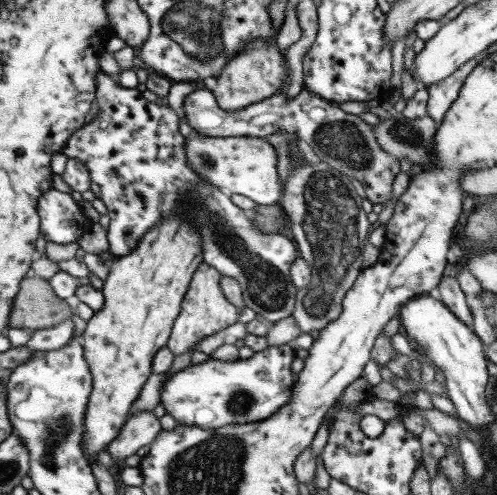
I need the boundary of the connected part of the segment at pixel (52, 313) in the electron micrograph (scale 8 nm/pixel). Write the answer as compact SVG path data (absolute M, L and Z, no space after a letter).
M28 275L20 282L20 290L14 296L8 326L33 332L58 326L72 316L73 301L58 297L46 279Z

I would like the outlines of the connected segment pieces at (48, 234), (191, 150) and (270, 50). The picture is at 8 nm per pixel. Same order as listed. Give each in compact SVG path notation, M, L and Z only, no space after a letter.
M55 189L48 190L38 198L37 211L40 215L41 236L47 242L76 243L93 225L71 194Z
M194 136L185 142L186 163L200 178L230 195L240 194L260 205L272 205L280 198L280 180L277 172L277 153L264 137L202 137Z
M254 38L246 44L244 52L236 54L222 68L222 72L216 76L216 88L212 92L221 110L238 113L240 110L246 109L246 106L262 102L274 94L283 94L285 90L282 88L288 78L286 70L288 67L284 65L284 56L278 50L276 41Z

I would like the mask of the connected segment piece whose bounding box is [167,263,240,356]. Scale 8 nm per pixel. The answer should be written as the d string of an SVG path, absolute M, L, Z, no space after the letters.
M200 263L200 266L196 267L196 271L192 275L188 292L184 295L181 311L174 321L167 347L173 352L174 356L194 352L194 348L200 344L202 338L208 338L210 334L216 334L216 332L236 324L238 316L240 316L240 309L228 301L222 293L218 270L212 268L209 264Z

